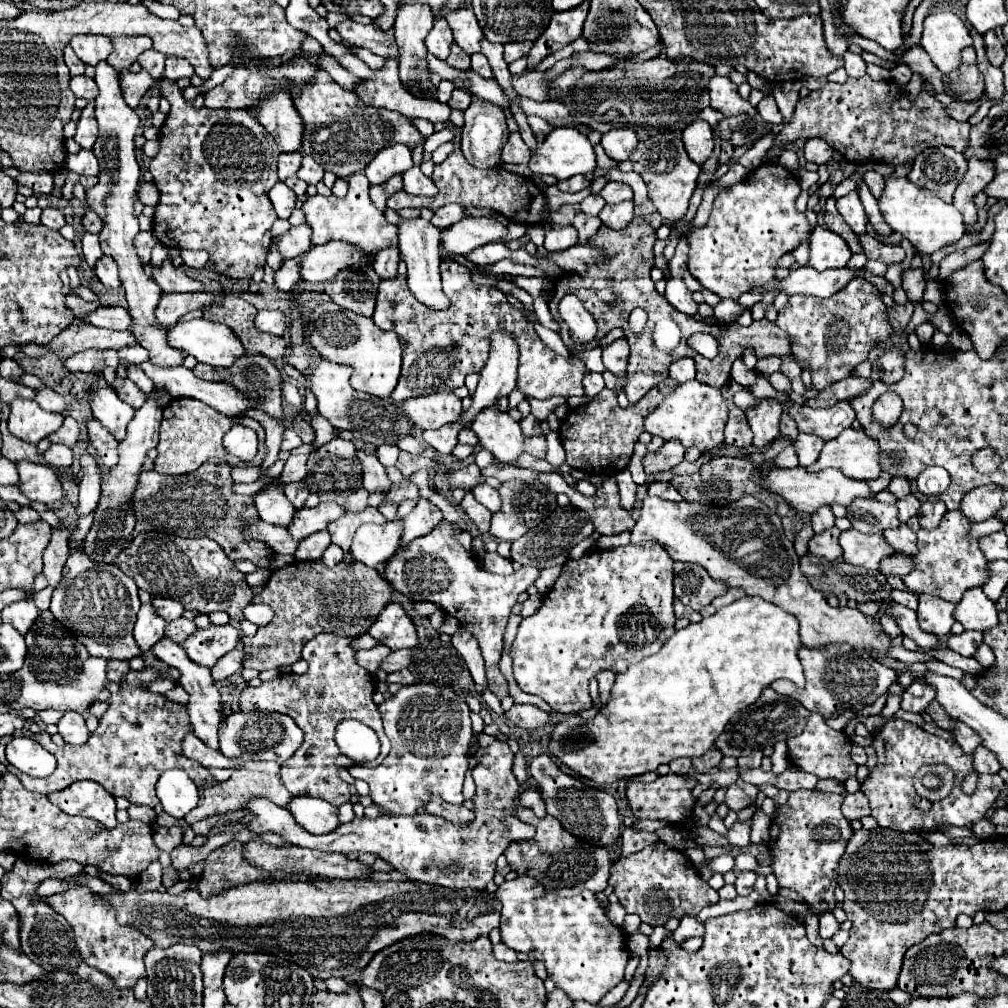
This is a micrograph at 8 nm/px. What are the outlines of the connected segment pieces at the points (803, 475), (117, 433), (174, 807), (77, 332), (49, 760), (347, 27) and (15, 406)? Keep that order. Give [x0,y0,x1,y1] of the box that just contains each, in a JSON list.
[[760,467,874,515],[92,377,136,441],[156,769,198,819],[50,323,140,359],[6,739,56,777],[336,19,398,57],[8,399,64,443]]

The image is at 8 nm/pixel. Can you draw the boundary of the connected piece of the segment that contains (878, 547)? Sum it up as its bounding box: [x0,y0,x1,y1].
[840,529,894,569]

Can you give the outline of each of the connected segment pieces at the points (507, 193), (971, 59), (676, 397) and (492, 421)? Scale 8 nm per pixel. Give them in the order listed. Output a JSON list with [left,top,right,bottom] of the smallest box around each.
[[388,153,548,225],[946,47,984,101],[644,379,728,453],[470,405,524,465]]

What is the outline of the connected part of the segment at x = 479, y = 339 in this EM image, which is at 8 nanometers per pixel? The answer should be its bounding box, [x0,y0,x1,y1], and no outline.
[372,261,586,401]

